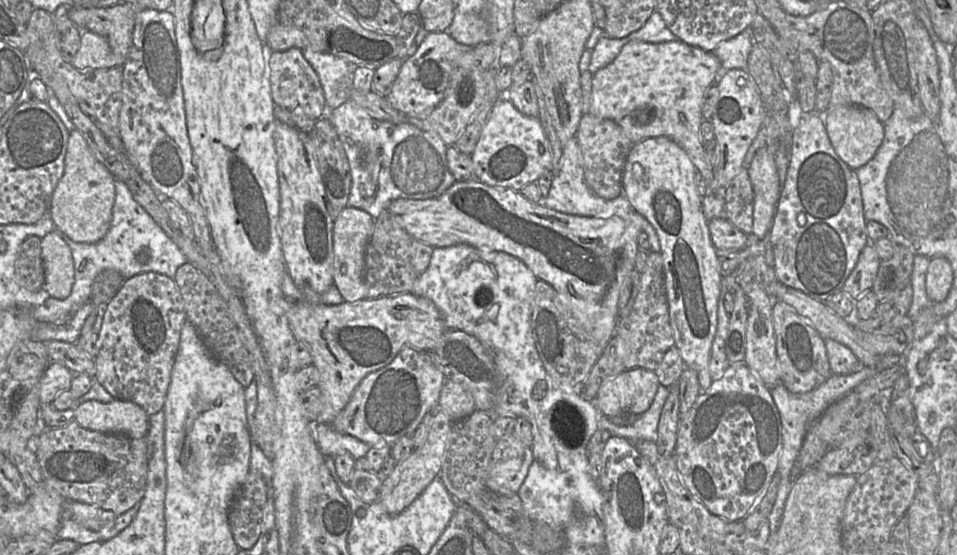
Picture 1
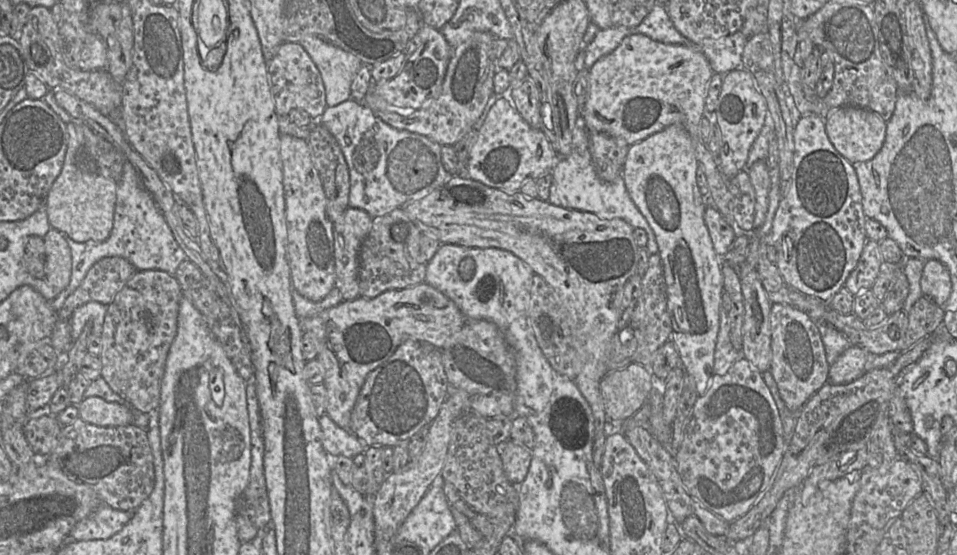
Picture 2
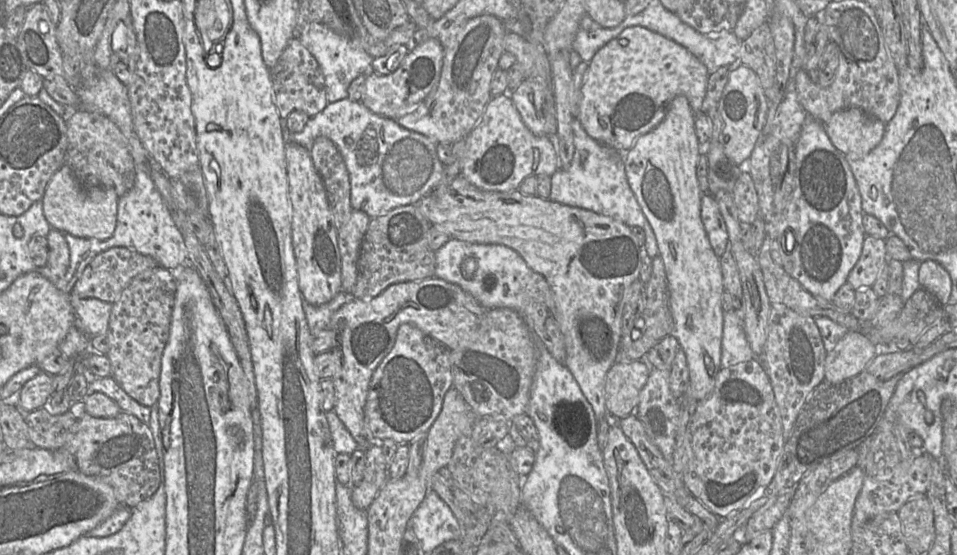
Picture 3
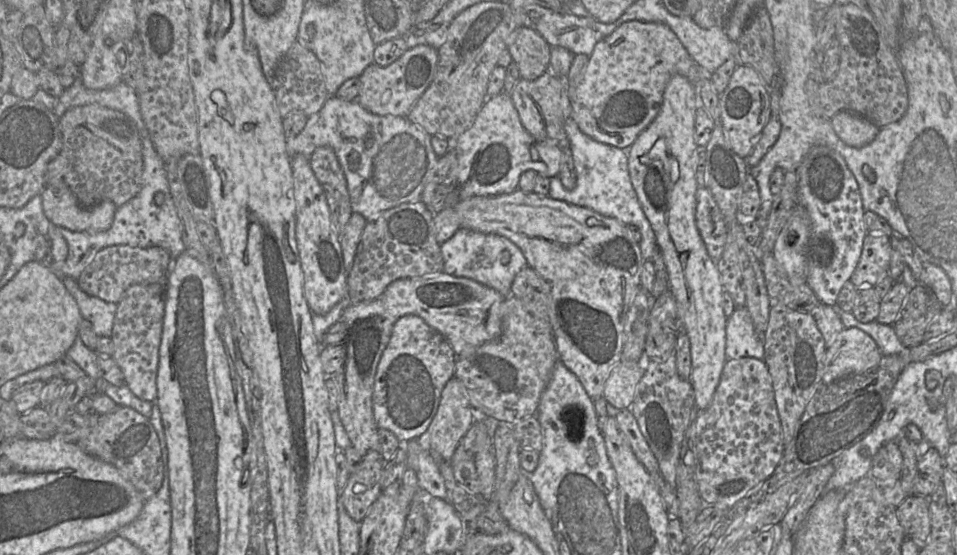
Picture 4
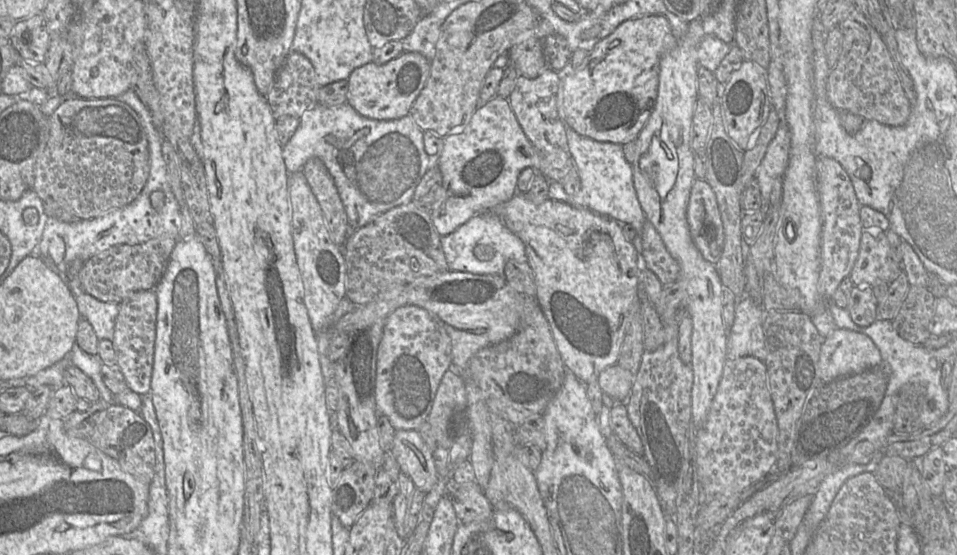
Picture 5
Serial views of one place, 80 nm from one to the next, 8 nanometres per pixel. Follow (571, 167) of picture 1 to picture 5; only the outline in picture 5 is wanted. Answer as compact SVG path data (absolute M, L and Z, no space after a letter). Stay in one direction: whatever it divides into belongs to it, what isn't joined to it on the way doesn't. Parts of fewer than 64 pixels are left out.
M567 126L566 138L567 152L574 161L580 179L580 190L569 197L561 183L549 181L548 199L565 202L574 207L583 207L620 224L632 225L637 232L632 243L642 265L642 229L647 218L638 201L633 184L632 166L625 159L622 145L592 140L579 135Z

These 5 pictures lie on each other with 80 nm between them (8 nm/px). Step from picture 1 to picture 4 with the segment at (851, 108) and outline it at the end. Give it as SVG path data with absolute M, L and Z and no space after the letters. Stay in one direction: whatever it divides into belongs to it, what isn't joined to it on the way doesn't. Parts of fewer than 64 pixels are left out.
M847 111L836 113L831 119L831 125L841 141L855 148L871 143L880 130L863 116Z

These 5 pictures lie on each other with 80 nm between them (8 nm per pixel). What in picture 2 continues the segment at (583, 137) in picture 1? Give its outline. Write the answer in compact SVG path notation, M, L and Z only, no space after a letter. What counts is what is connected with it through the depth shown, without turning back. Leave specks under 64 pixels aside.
M589 133L589 152L592 165L599 179L613 182L622 175L623 165L629 149L621 139L605 133Z

